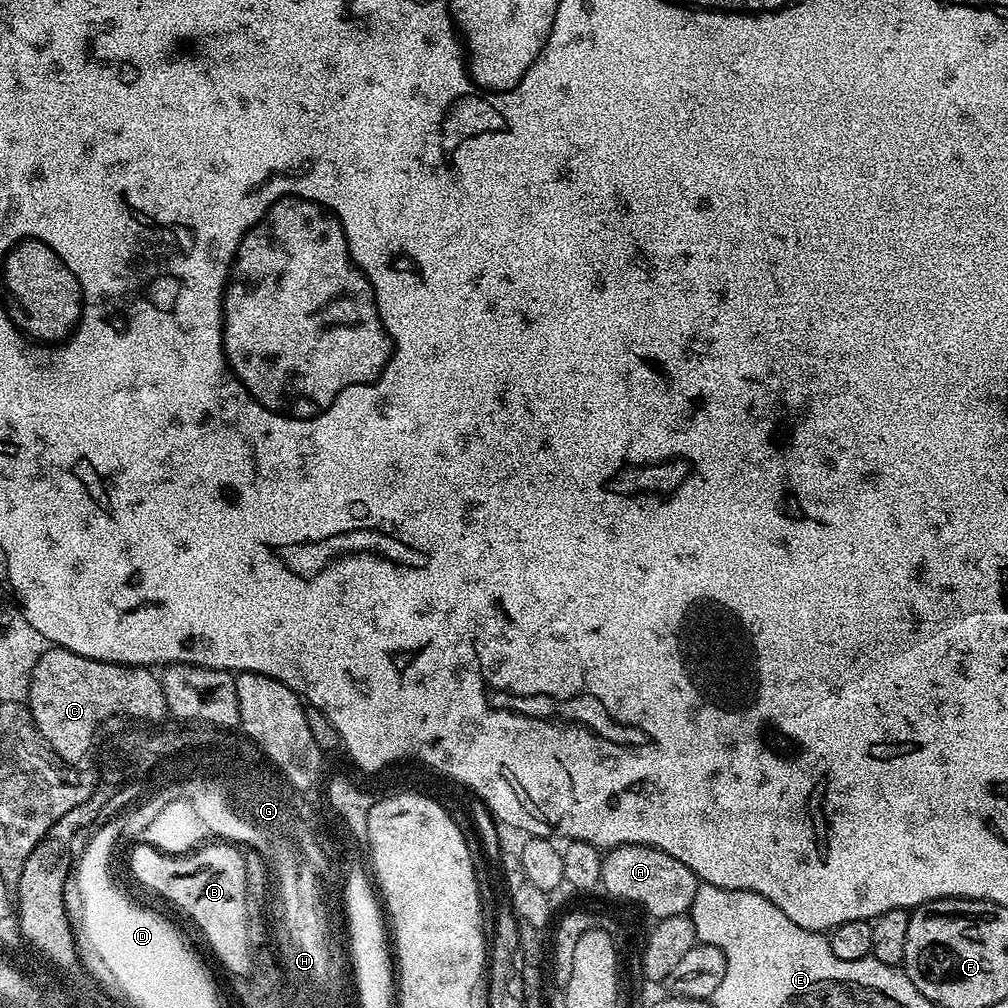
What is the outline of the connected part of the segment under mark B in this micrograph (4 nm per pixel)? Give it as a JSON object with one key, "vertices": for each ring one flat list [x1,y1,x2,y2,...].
{"vertices":[[138,842,128,856,128,868,142,887,157,892,162,899,169,900,178,911,185,912,196,923,197,930,204,935,205,942,212,947,213,954,220,959,226,971,233,972,236,978,247,977,252,955,248,954,247,926,243,913,244,905,250,901,250,887,247,884,244,853,239,847,228,842,208,842,187,854,168,855,154,845]]}

